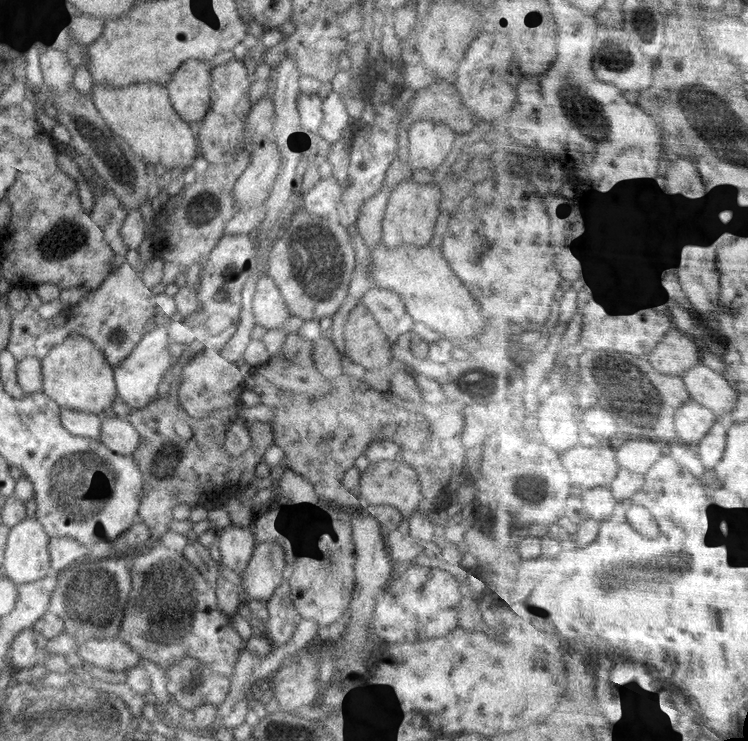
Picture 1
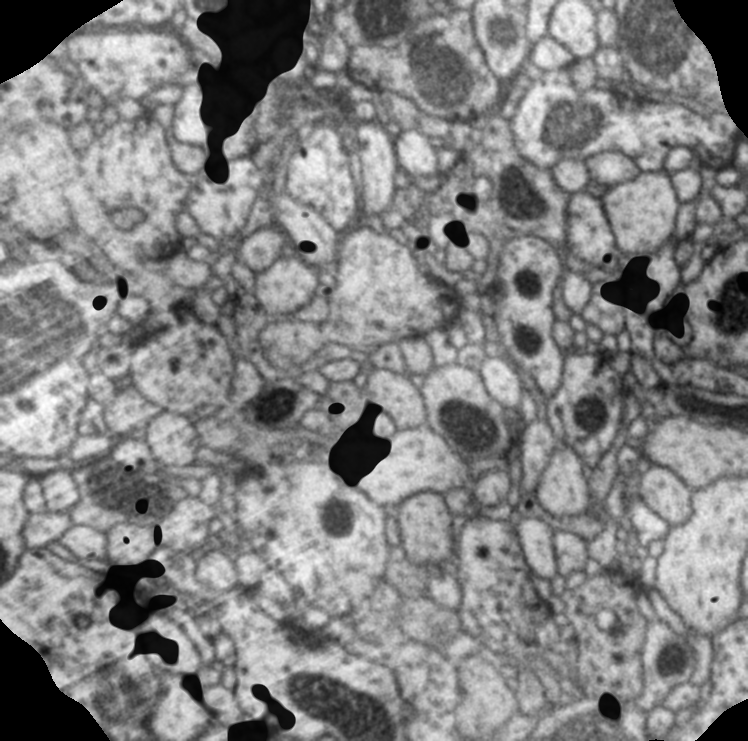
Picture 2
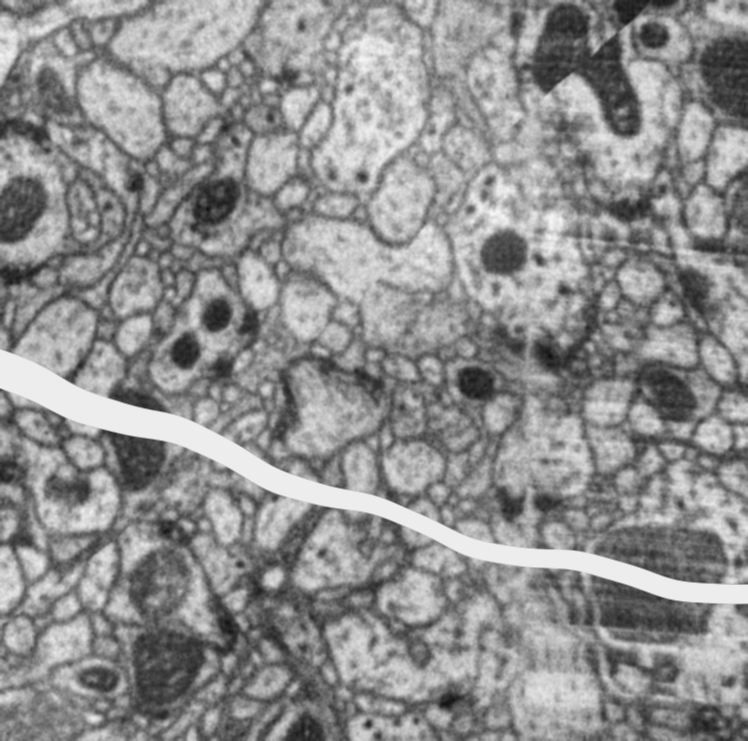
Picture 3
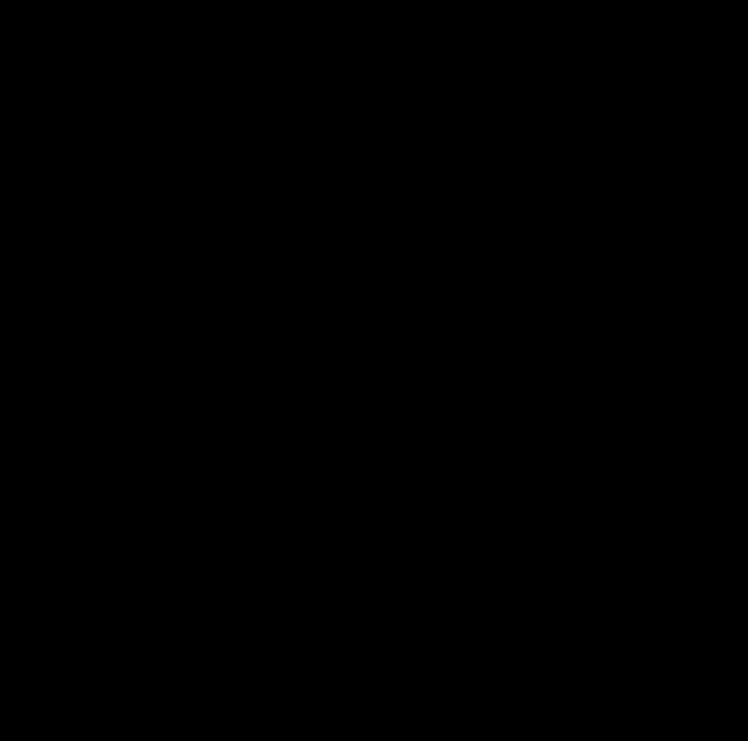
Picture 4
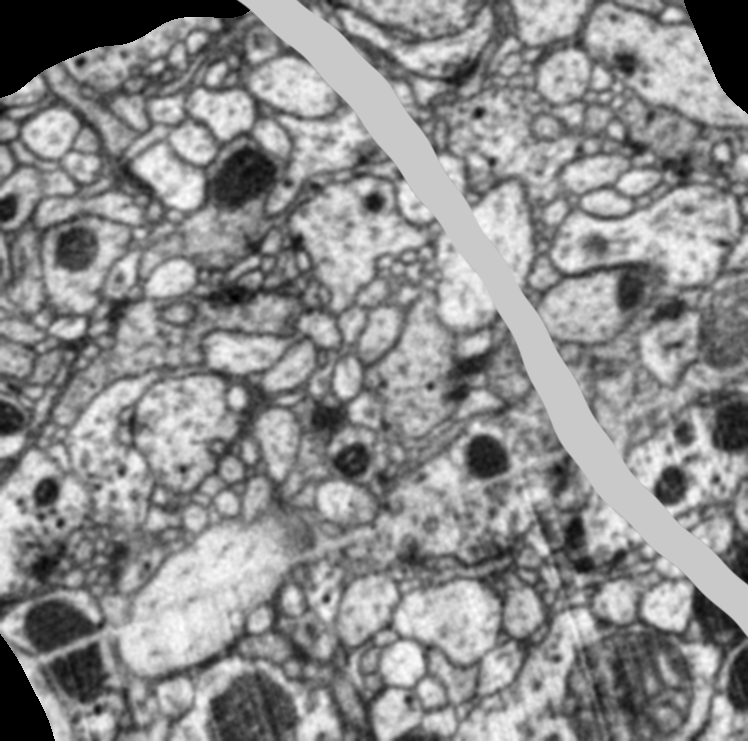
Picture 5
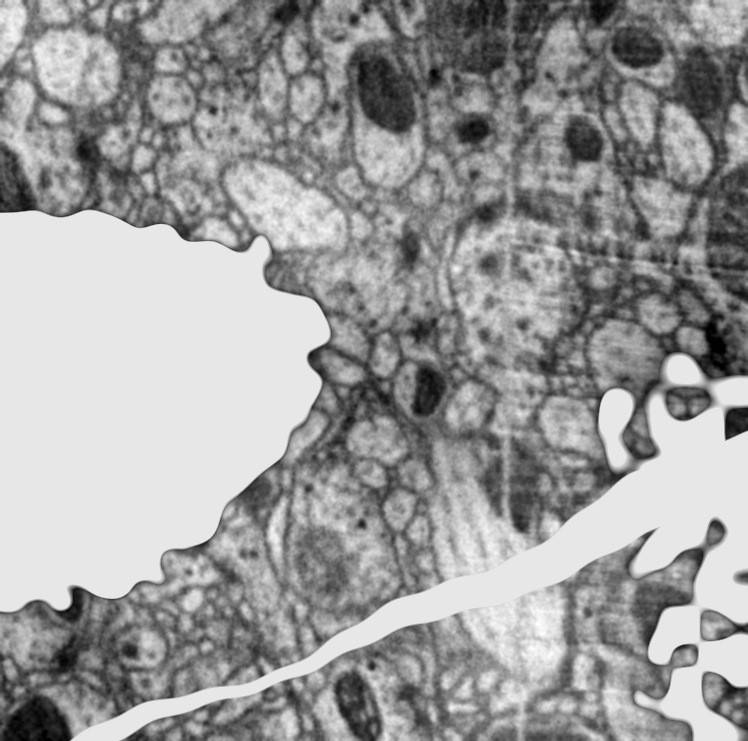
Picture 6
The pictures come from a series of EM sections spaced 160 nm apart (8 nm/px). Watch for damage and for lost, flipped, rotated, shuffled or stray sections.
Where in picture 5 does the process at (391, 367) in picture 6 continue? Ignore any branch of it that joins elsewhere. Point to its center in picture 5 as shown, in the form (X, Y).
(366, 409)

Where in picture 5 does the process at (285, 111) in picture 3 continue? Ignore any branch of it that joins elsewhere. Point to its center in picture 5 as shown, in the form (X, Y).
(634, 183)

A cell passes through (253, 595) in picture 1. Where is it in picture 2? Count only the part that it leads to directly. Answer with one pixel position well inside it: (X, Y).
(378, 166)

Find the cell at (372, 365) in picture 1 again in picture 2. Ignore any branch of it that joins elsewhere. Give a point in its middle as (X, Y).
(396, 395)

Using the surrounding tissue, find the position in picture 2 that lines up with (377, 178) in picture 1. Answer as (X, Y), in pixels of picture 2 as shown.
(462, 530)

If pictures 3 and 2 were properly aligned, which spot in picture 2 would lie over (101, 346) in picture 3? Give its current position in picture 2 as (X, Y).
(605, 240)

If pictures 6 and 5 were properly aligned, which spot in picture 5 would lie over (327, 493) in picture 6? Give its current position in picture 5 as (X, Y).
(216, 397)

